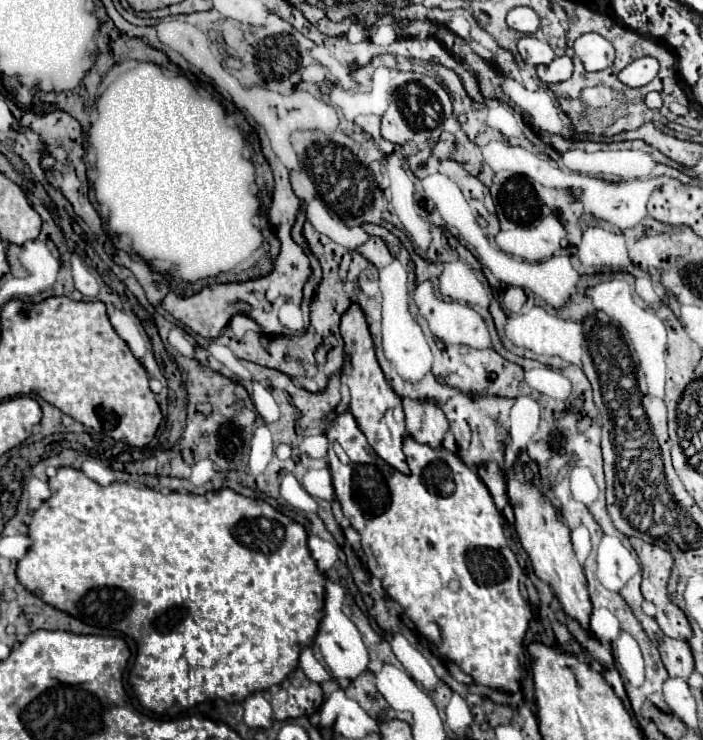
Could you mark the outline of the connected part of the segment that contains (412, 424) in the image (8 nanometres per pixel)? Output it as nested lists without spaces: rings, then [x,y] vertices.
[[[403,401],[407,435],[417,443],[425,443],[429,447],[441,449],[445,443],[445,433],[449,431],[447,417],[433,401]]]

